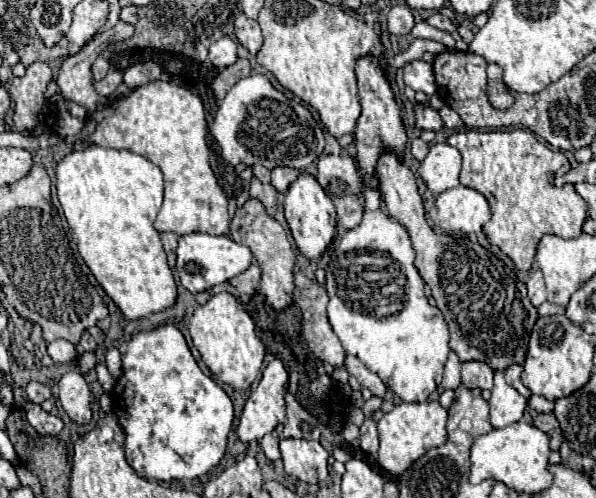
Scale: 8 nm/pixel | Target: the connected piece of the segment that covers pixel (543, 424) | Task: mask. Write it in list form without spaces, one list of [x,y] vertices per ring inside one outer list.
[[[540,413],[534,417],[534,425],[544,431],[550,437],[550,447],[552,451],[558,451],[562,445],[562,431],[558,425],[558,419],[554,417],[554,413]]]

